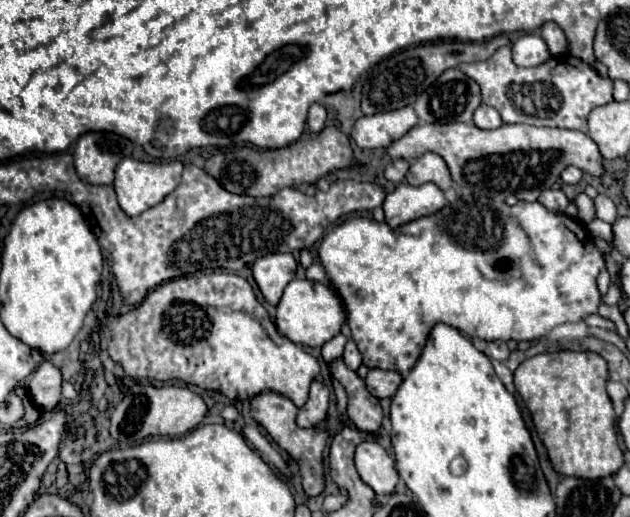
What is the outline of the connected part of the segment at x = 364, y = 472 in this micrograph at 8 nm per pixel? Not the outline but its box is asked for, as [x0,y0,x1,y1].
[355,438,399,496]

